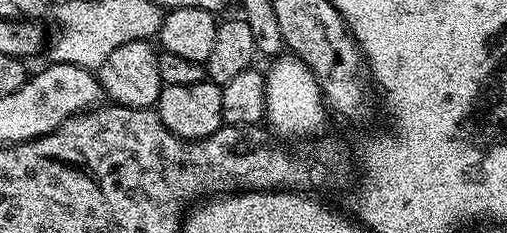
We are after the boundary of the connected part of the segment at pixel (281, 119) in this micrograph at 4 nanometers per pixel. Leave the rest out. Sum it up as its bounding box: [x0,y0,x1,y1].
[264,54,328,138]

